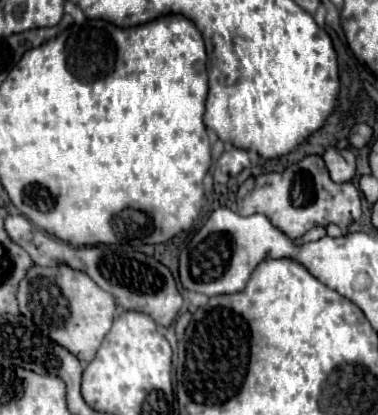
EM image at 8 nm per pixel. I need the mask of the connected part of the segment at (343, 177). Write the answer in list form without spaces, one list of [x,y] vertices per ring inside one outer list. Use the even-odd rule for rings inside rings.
[[[326,149],[322,155],[326,161],[326,167],[330,171],[330,177],[336,183],[346,183],[354,177],[356,173],[356,163],[354,163],[354,153],[350,149]]]

